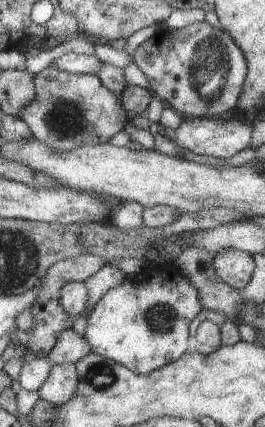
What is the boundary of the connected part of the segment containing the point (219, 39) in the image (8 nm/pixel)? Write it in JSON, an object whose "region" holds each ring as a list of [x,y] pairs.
{"region":[[[206,22],[193,23],[183,29],[162,26],[135,49],[132,57],[147,78],[151,94],[184,118],[215,119],[228,114],[237,103],[248,72],[247,59],[236,42],[221,28],[216,29]]]}

